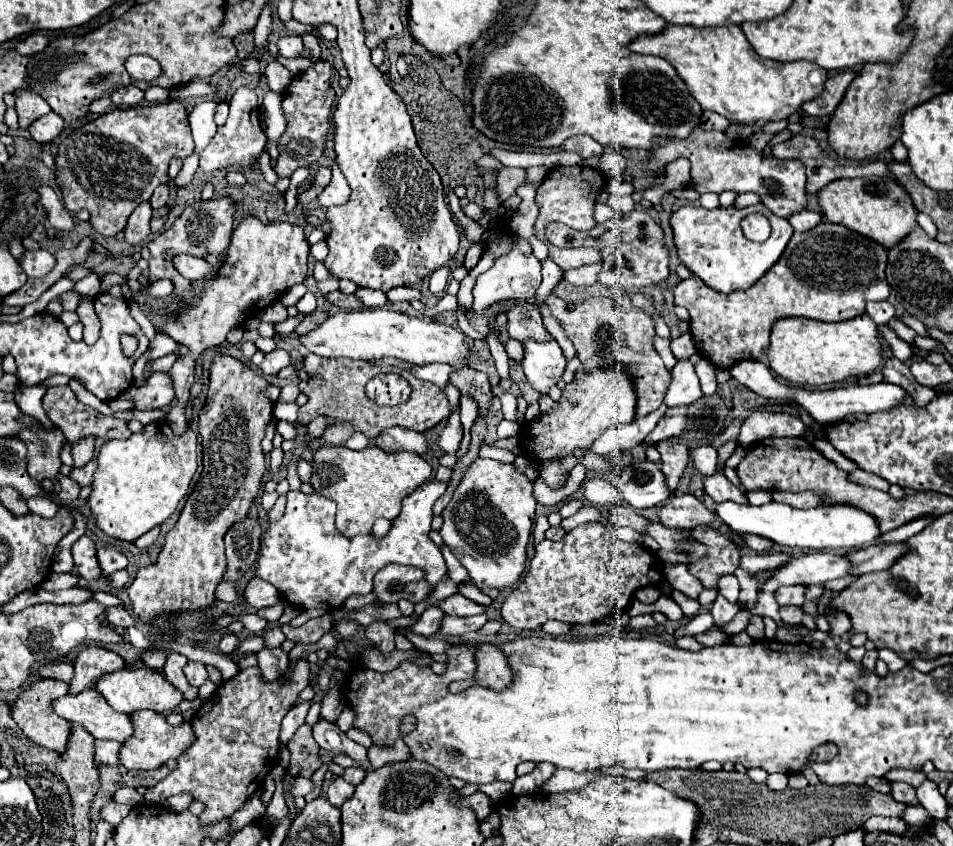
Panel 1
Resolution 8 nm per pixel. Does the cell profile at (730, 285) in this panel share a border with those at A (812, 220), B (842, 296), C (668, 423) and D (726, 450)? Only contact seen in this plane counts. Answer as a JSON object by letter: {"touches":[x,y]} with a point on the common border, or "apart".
{"A":{"touches":[790,225]},"B":{"touches":[754,283]},"C":"apart","D":"apart"}

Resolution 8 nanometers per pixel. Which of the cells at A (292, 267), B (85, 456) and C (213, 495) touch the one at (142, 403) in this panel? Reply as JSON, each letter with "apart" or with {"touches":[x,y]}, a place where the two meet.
{"A":{"touches":[171,383]},"B":"apart","C":"apart"}

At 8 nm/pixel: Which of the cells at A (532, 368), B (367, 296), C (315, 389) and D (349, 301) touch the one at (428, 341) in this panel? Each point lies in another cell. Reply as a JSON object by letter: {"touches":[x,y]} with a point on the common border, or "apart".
{"A":"apart","B":{"touches":[375,307]},"C":{"touches":[346,357]},"D":{"touches":[354,309]}}

